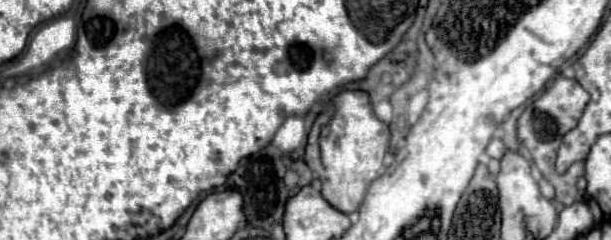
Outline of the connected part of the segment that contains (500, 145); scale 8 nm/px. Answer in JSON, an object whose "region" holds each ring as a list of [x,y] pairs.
{"region":[[[493,139],[487,145],[487,155],[493,157],[493,159],[501,159],[505,153],[507,153],[507,147],[505,147],[505,143],[501,139]]]}

